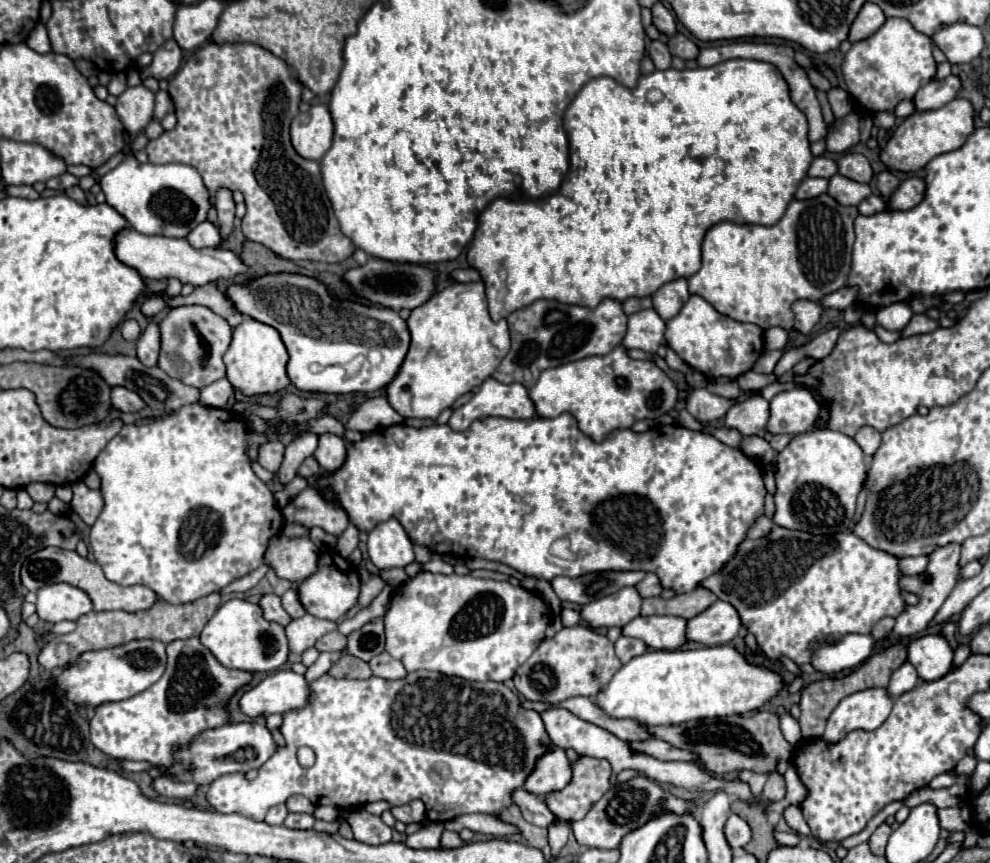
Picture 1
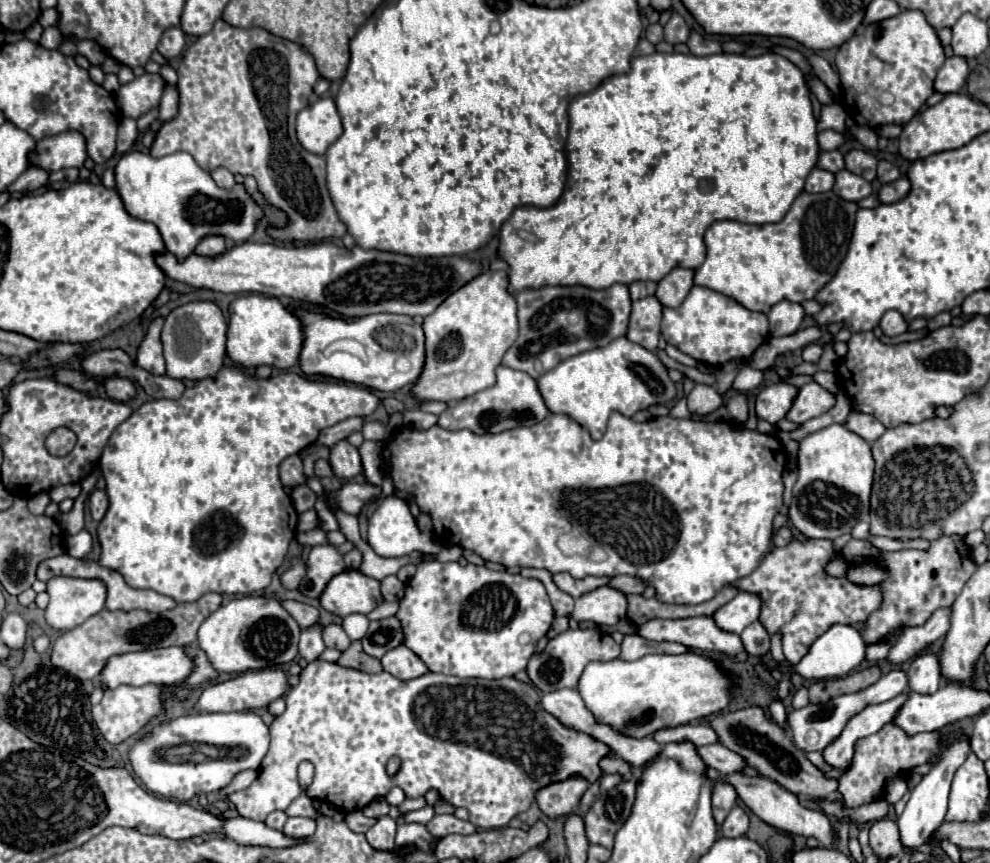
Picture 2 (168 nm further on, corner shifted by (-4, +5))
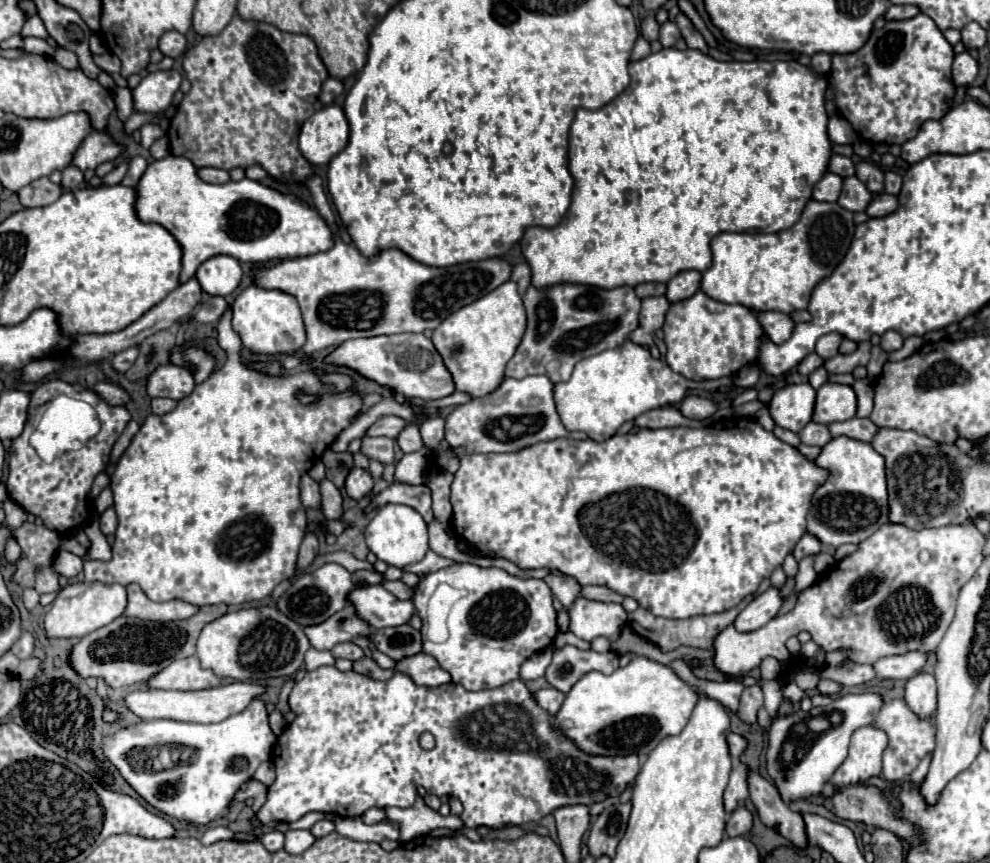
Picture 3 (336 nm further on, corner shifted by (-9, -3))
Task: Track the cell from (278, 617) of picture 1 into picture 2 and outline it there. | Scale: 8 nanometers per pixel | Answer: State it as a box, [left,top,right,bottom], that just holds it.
[281,601,319,629]

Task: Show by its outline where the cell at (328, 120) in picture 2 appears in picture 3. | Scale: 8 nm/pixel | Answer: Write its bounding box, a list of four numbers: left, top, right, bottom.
[300,105,348,165]

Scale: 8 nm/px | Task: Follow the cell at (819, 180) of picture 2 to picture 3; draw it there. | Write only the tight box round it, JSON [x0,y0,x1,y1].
[812,173,842,201]

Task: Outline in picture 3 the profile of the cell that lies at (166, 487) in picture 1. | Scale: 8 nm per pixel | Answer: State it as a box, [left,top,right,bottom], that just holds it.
[84,309,362,605]

